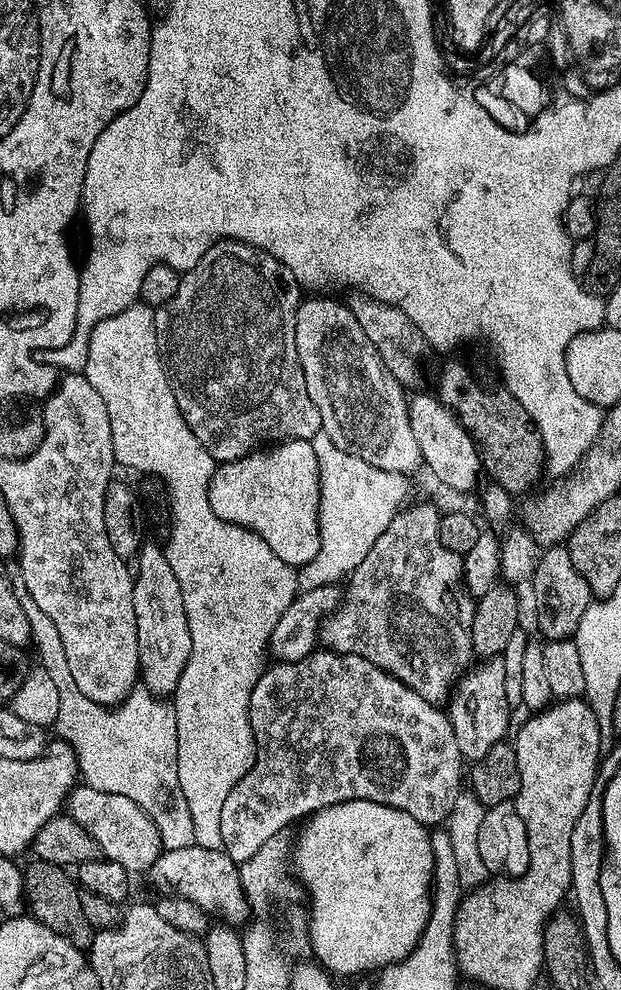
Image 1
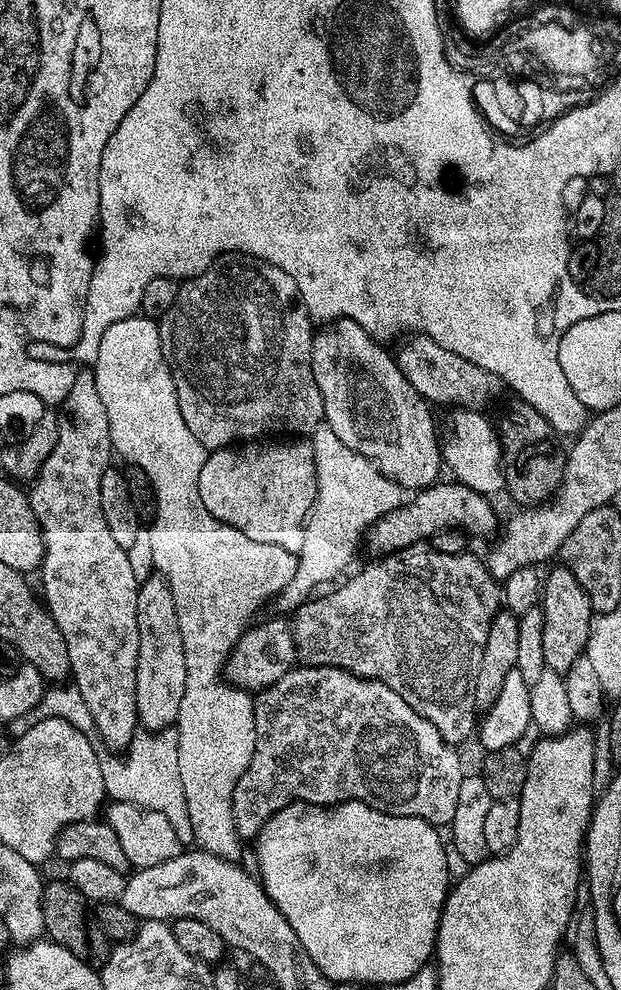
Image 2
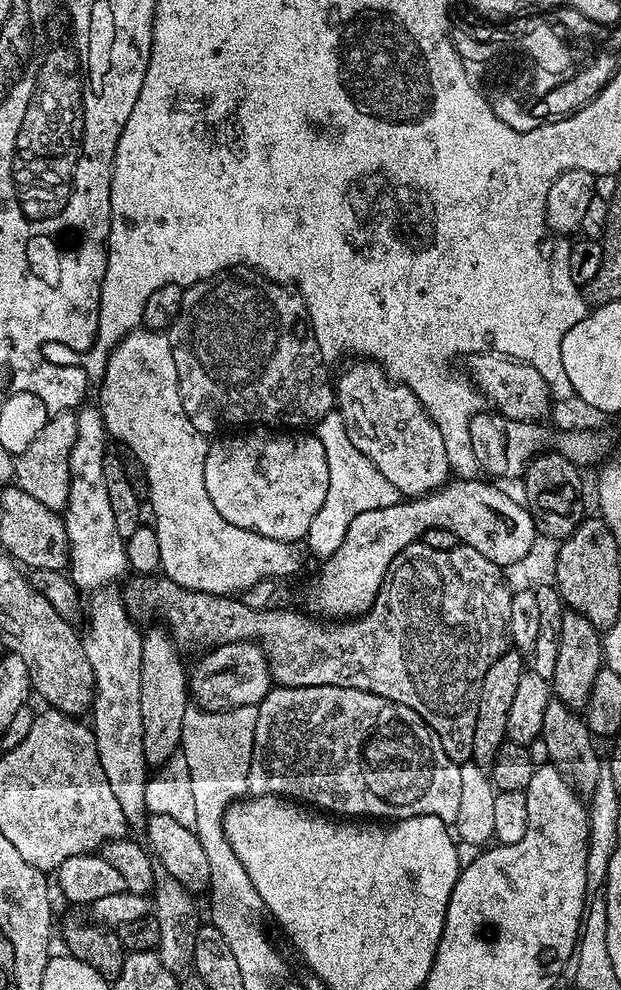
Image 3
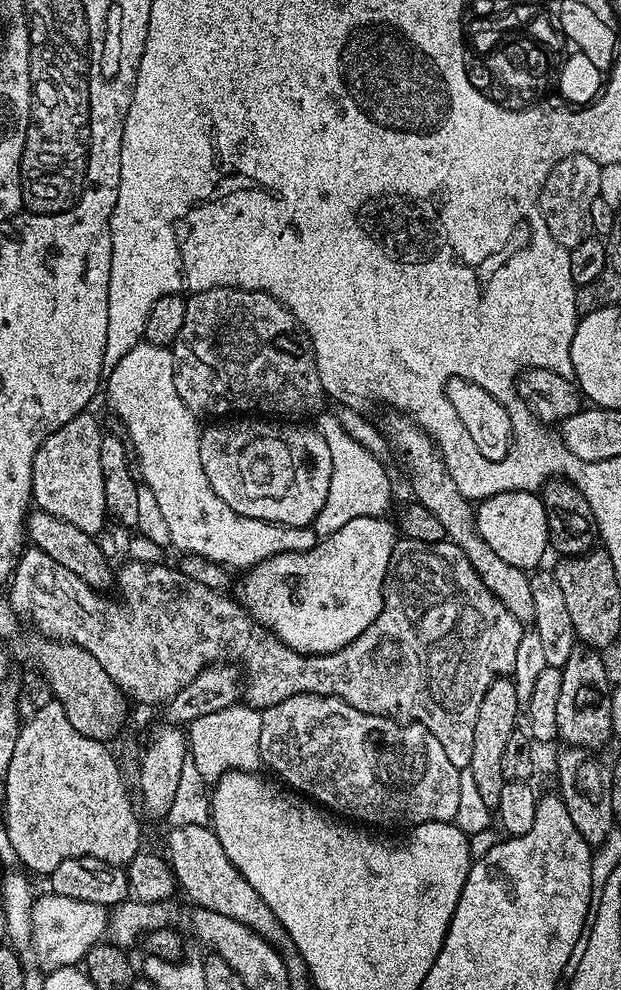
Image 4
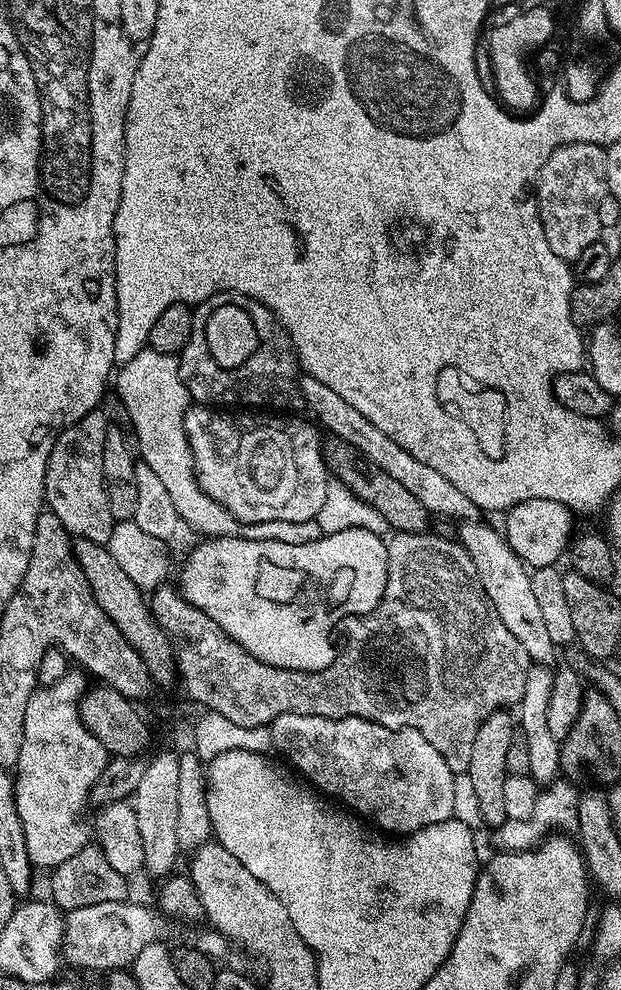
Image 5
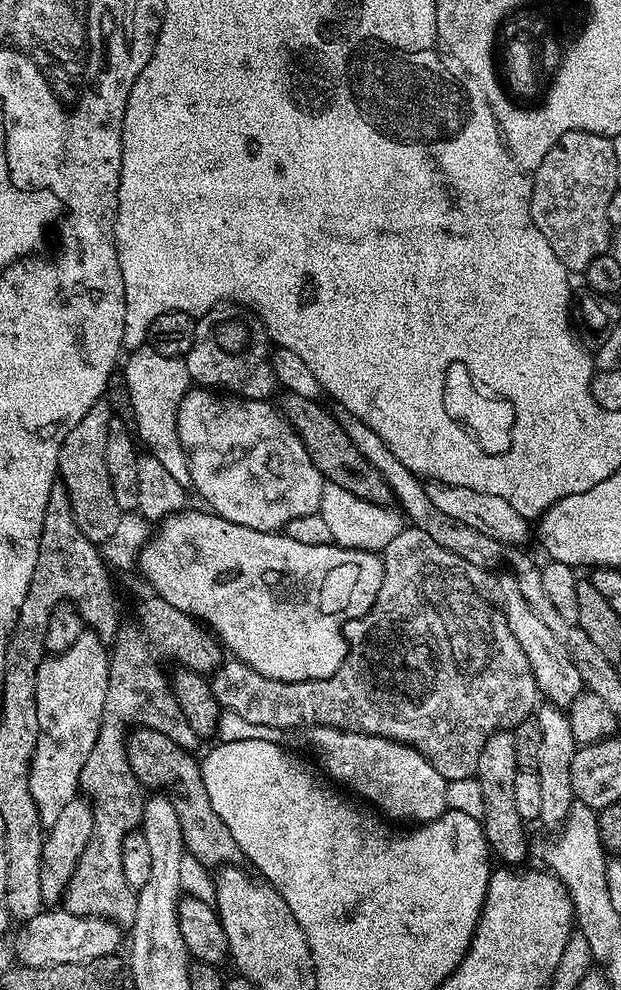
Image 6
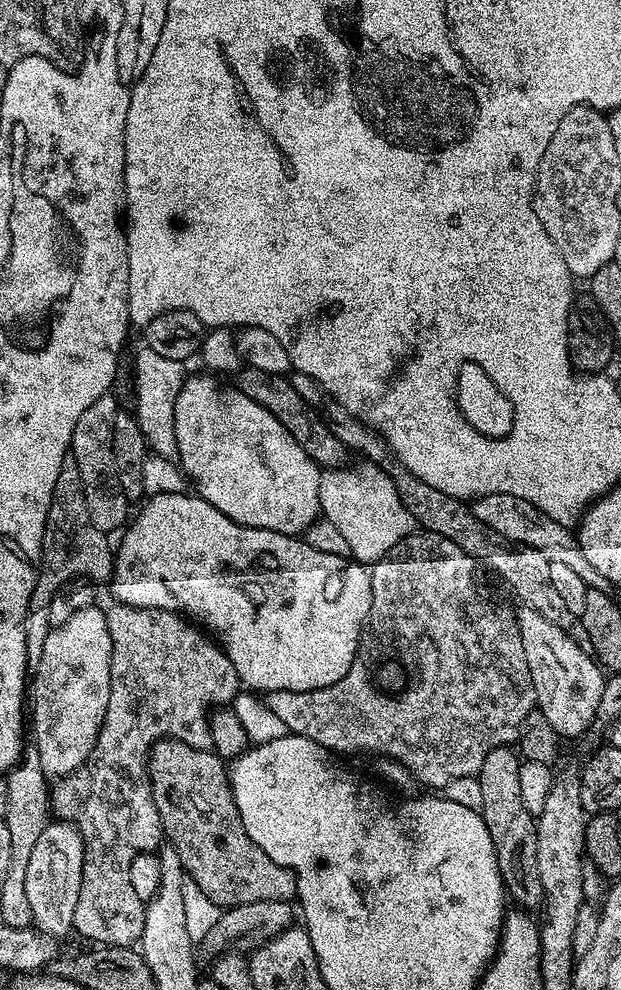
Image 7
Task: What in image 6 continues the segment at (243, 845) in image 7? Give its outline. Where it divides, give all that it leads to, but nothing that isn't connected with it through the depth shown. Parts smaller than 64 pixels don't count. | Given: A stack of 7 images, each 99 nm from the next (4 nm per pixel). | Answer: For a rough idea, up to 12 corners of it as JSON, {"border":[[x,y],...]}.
{"border":[[133,727],[128,761],[141,785],[170,793],[187,855],[241,859],[210,806],[200,760],[174,738]]}

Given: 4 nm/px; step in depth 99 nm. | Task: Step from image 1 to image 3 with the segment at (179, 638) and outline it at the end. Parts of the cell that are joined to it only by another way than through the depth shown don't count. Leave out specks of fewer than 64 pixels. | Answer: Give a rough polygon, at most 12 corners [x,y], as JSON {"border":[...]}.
{"border":[[167,631],[143,633],[144,756],[179,751],[187,671]]}

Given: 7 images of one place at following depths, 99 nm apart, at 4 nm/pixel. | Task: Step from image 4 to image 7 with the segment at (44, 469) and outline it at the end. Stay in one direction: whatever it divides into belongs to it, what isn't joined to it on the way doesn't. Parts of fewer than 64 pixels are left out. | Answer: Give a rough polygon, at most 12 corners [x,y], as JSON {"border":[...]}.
{"border":[[112,394],[74,426],[70,455],[90,522],[107,534],[129,523],[114,466]]}

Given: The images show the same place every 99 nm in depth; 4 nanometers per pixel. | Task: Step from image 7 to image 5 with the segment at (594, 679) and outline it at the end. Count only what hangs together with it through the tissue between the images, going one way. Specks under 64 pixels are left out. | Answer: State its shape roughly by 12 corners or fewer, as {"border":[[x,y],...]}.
{"border":[[459,525],[506,630],[529,661],[551,665],[529,569],[499,527]]}

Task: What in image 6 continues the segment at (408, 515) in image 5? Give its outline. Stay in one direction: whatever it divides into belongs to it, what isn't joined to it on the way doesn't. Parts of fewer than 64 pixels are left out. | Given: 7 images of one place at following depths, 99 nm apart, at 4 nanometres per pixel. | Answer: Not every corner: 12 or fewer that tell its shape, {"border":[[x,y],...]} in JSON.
{"border":[[284,392],[280,415],[327,483],[393,503],[382,474],[320,400]]}

